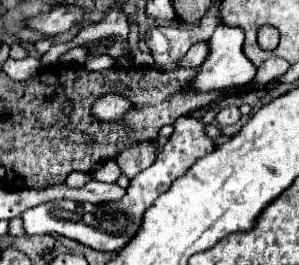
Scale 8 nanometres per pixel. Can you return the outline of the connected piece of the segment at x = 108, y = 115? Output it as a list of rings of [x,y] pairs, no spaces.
[[[105,95],[105,97],[99,97],[97,103],[93,105],[93,113],[97,119],[103,119],[103,121],[113,121],[113,119],[119,119],[123,113],[127,113],[131,109],[131,103],[129,99],[121,97],[121,95]]]

